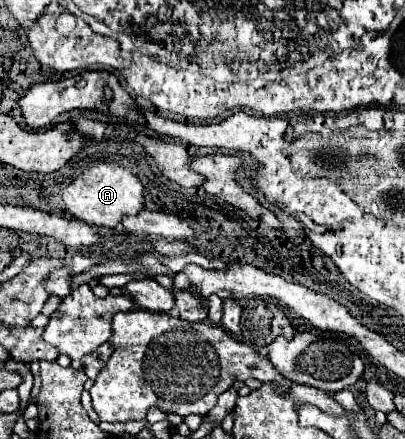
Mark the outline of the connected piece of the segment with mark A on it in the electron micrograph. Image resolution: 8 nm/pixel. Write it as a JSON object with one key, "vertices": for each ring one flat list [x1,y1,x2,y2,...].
{"vertices":[[107,160,91,166,81,176,77,176,65,190,63,190,63,202,65,208,77,218,91,226,107,226,115,228,117,222,123,216,141,212,145,194,141,180,129,172,125,166,121,166,117,160]]}

